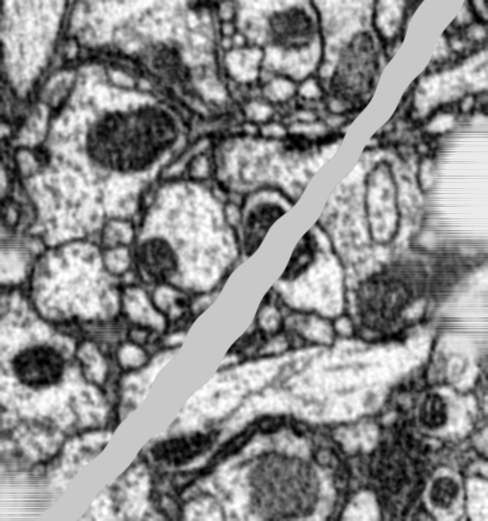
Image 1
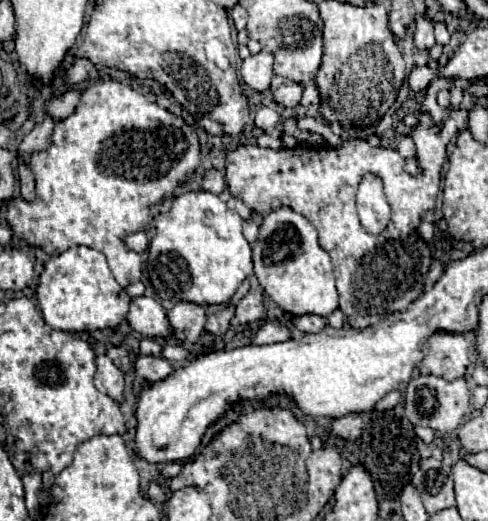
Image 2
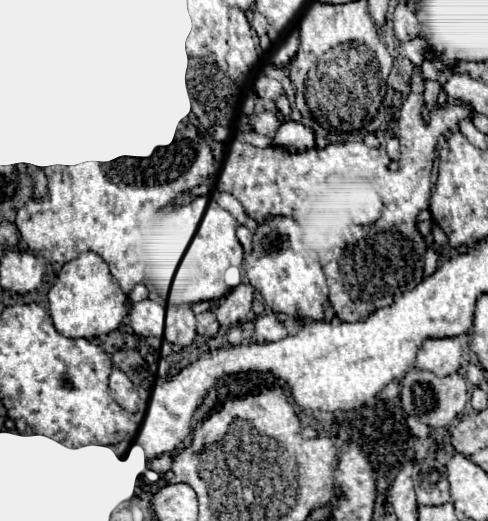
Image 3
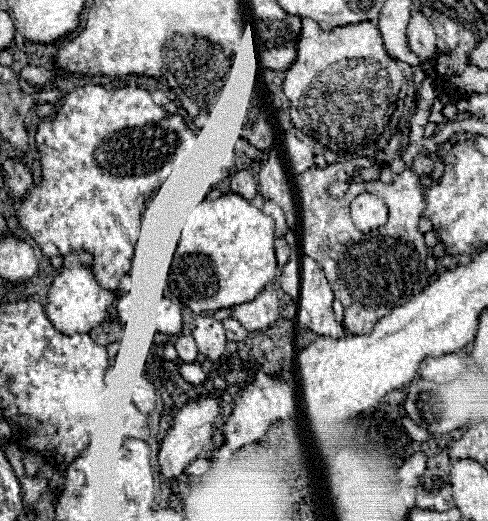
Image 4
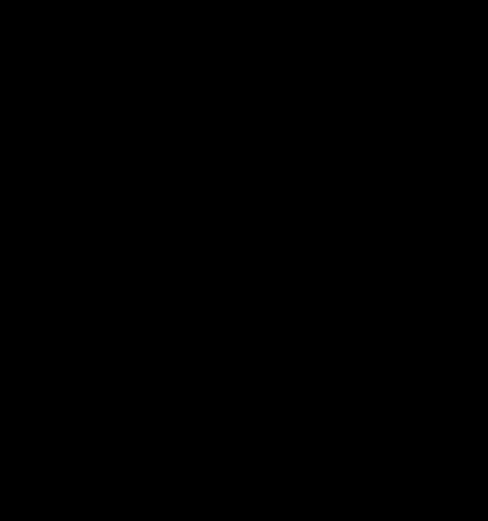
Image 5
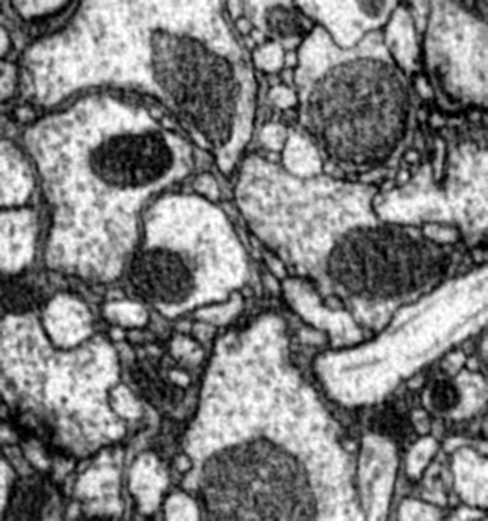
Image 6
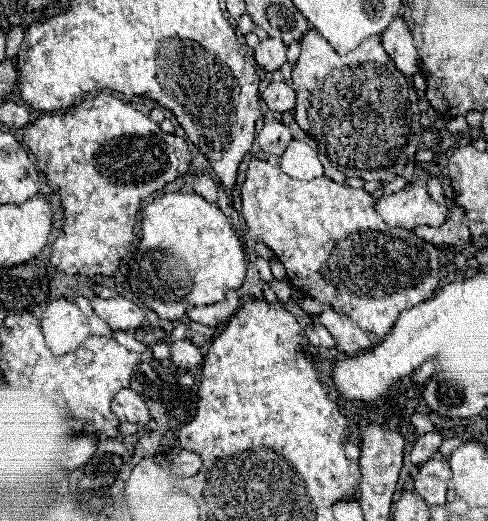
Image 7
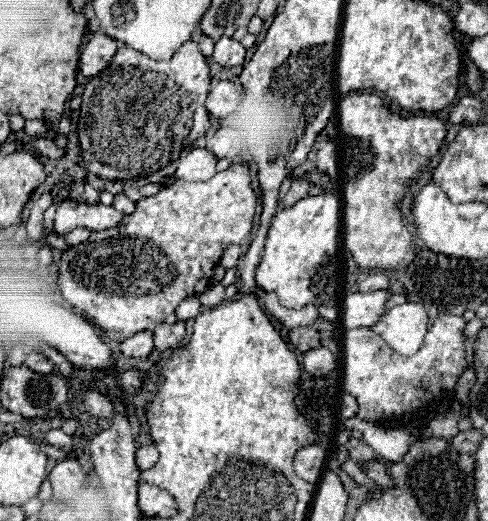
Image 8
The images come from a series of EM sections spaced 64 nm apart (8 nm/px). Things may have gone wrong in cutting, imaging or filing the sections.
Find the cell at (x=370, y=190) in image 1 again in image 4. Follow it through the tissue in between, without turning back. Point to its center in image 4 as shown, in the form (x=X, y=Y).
(x=369, y=213)

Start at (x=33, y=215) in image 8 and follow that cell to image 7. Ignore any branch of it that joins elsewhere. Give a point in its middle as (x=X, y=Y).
(x=454, y=233)

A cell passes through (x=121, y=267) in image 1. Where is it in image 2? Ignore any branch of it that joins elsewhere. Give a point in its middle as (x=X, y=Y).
(x=118, y=154)

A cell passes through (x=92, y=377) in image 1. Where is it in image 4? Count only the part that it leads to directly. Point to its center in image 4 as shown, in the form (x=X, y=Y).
(x=141, y=392)

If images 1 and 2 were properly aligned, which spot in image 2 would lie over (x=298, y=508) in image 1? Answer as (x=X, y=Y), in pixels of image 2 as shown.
(x=286, y=499)

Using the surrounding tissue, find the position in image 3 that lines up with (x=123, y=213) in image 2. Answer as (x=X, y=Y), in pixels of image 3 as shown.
(x=132, y=217)

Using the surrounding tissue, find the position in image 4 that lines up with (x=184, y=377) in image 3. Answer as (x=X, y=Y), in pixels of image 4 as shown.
(x=216, y=381)

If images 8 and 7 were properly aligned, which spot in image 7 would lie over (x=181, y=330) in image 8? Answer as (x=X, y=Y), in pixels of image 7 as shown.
(x=315, y=329)

